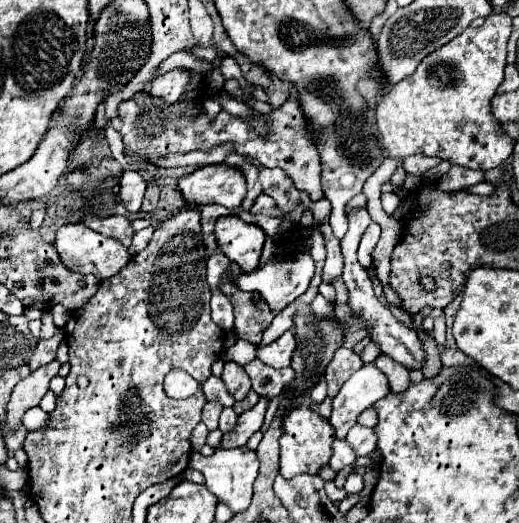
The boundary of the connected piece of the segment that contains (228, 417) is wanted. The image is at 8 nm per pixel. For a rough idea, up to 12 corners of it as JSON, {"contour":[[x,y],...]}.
{"contour":[[223,408],[219,430],[225,434],[237,424],[233,408]]}

